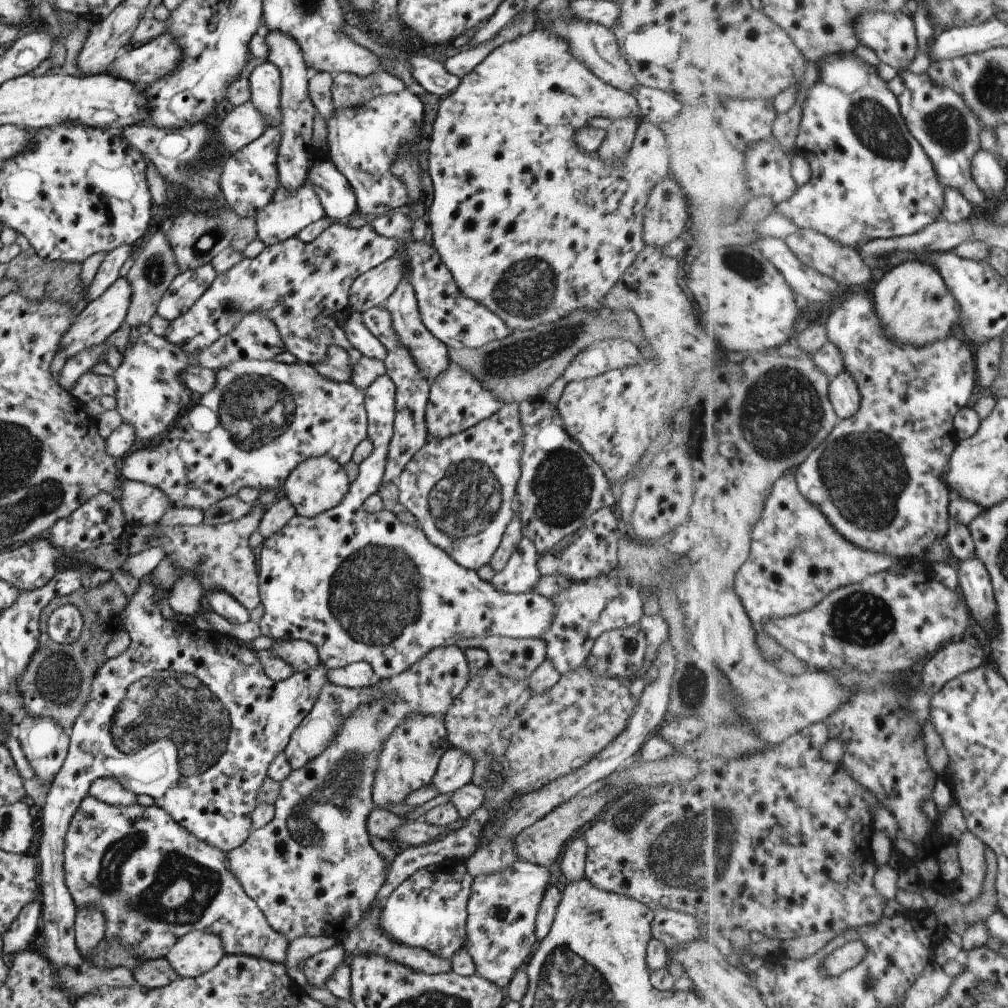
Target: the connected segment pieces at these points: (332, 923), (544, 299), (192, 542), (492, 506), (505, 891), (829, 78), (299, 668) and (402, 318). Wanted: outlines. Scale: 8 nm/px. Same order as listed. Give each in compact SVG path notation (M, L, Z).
M451 645L432 650L419 662L416 662L409 670L402 672L399 676L390 679L375 678L374 682L370 685L376 685L381 690L383 698L375 699L375 702L371 703L371 706L362 706L356 713L353 713L343 723L337 736L331 740L329 746L324 749L317 758L308 762L302 769L293 770L293 772L281 783L280 795L274 804L275 816L272 818L272 821L263 828L252 830L250 837L239 848L227 854L228 869L240 882L246 895L263 913L269 926L282 937L285 937L288 944L296 938L320 937L323 935L332 937L334 940L342 940L344 939L344 934L340 934L341 932L350 932L359 924L363 912L365 912L375 900L376 894L386 882L390 871L389 864L386 863L386 860L372 847L371 841L369 840L370 835L363 826L366 824L368 816L373 810L373 795L371 794L371 789L373 786L374 772L377 770L378 756L381 754L382 746L390 737L390 734L397 728L397 725L411 713L444 717L449 707L454 703L454 700L462 693L463 688L466 687L466 684L469 682L469 676L469 665L466 656L461 649L458 649L455 645Z
M537 26L532 33L523 35L522 37L516 38L511 42L506 42L502 44L499 48L496 48L481 64L478 64L472 72L461 79L460 85L454 90L450 95L446 96L440 104L440 109L438 110L438 116L436 116L436 121L432 126L432 136L430 136L430 146L428 146L428 154L430 155L428 160L428 173L430 173L430 178L432 179L432 186L434 187L434 198L432 200L432 206L428 208L428 215L426 220L428 226L432 229L432 237L434 237L433 248L438 252L441 262L450 270L458 289L470 299L476 300L481 304L485 304L487 308L490 308L497 316L500 316L506 323L507 326L512 330L525 330L534 329L536 326L541 326L542 324L552 323L558 321L560 318L566 317L577 309L592 309L598 310L600 308L600 302L612 291L612 288L616 285L616 282L627 272L627 269L637 260L640 252L645 248L645 243L643 240L643 219L645 214L645 207L648 203L650 192L654 189L658 182L665 180L667 177L671 176L670 171L670 154L668 154L668 146L666 144L666 138L664 132L660 130L658 125L650 123L648 120L641 119L637 129L637 134L635 140L632 142L626 157L616 163L615 165L609 165L605 161L602 161L596 154L587 154L583 152L577 144L576 132L580 131L582 128L587 127L588 121L592 121L597 117L607 117L608 119L620 120L622 118L640 118L638 115L638 103L636 99L629 94L628 91L622 91L610 86L609 83L603 82L600 78L597 78L592 72L588 71L586 66L583 66L569 50L568 44L565 39L560 39L556 35L549 34L544 28Z
M256 503L252 512L248 513L238 521L231 521L220 525L206 525L204 522L198 525L163 525L158 522L153 533L147 539L147 546L161 548L165 553L164 559L170 560L172 566L176 567L178 577L187 573L195 573L199 577L200 585L206 593L211 591L223 591L230 594L242 607L249 612L261 603L259 598L258 572L256 572L256 556L250 549L250 536L259 528L260 520L264 510Z
M506 403L491 418L470 429L448 437L430 437L396 480L400 491L399 503L414 515L418 527L424 530L430 542L444 549L458 565L478 571L491 562L506 526L512 521L513 499L517 495L517 483L521 476L522 452L523 431L519 406Z
M523 860L498 873L475 878L467 905L464 948L474 960L477 976L506 988L524 960L533 954L538 944L536 918L549 880L548 869Z
M854 53L836 54L834 57L826 58L825 61L818 63L820 66L820 80L808 90L808 98L805 102L805 116L802 124L801 134L798 142L798 152L806 154L805 159L813 168L813 177L811 181L800 188L799 192L787 203L776 205L776 211L782 215L787 215L792 221L795 221L800 228L815 229L840 242L843 246L861 248L863 242L868 243L875 239L892 239L894 237L904 237L922 233L922 230L928 226L934 225L948 206L947 188L940 180L937 172L937 166L930 159L929 152L914 137L910 131L909 123L901 112L901 102L898 96L889 88L889 82L882 80L878 76L876 66L866 64L862 58Z
M299 639L276 641L276 644L267 651L278 656L298 673L314 669L321 664L316 648Z
M399 273L399 281L394 293L389 296L384 307L390 312L391 320L393 321L394 331L398 334L398 339L406 346L410 355L414 358L419 370L426 376L426 379L433 380L438 377L444 370L449 368L450 360L447 347L438 341L424 326L420 317L415 291L410 283L408 273Z

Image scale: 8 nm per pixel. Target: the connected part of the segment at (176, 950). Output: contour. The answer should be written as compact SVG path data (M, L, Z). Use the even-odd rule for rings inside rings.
M193 931L171 947L165 960L180 977L200 977L215 968L225 956L221 939L210 931Z

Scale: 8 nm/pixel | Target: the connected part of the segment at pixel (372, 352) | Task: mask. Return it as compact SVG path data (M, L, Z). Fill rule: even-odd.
M354 311L348 318L343 332L347 334L348 341L362 354L362 357L383 362L386 360L388 356L386 347L366 328L361 313Z

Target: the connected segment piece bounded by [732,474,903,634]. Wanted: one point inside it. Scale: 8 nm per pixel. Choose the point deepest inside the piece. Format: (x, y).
(799, 557)

